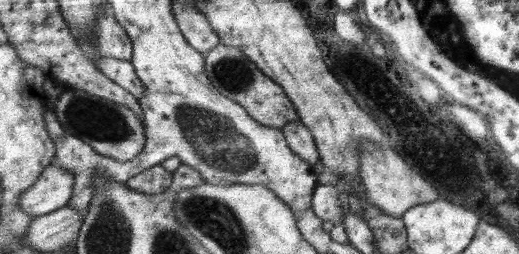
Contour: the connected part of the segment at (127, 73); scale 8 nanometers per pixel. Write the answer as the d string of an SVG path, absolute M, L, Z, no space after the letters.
M102 57L96 62L96 67L103 72L105 77L111 79L113 83L121 85L123 89L127 89L137 99L145 95L145 84L135 73L130 61L118 60L114 57Z

